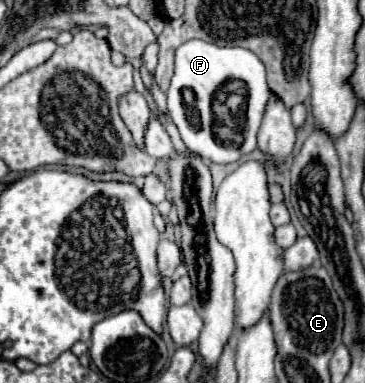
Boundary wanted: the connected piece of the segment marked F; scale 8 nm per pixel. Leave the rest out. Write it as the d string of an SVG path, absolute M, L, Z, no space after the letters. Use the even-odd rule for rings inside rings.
M189 40L177 48L175 74L167 90L167 110L185 146L201 158L229 164L253 152L269 98L271 90L265 80L265 64L251 50L201 40ZM225 86L227 96L221 92ZM191 108L197 110L199 118L191 116Z

